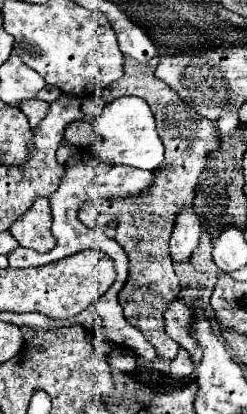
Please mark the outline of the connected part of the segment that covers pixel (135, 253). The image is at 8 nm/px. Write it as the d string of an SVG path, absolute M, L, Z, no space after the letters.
M126 57L124 61L124 77L118 79L108 89L106 101L114 101L120 95L138 95L146 99L150 105L154 117L156 117L156 129L164 143L164 163L154 169L154 179L148 189L148 195L136 195L136 197L124 197L124 199L98 199L88 201L78 211L78 217L84 225L94 223L96 217L102 217L102 221L114 221L116 229L126 227L126 235L116 235L114 239L122 245L130 259L128 267L128 279L122 287L118 301L124 309L124 315L134 327L138 327L146 339L156 347L158 357L172 359L178 353L178 343L170 339L164 331L162 315L166 311L166 305L170 299L174 299L180 291L178 277L172 267L172 259L168 253L168 241L174 227L176 213L182 207L192 205L194 201L194 187L198 183L200 173L206 167L208 153L218 147L218 129L212 121L202 119L192 107L184 107L184 103L162 83L154 77L154 63L158 63L158 57L150 63L136 63L132 57Z

